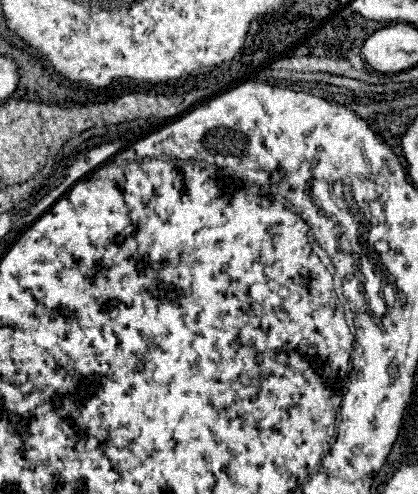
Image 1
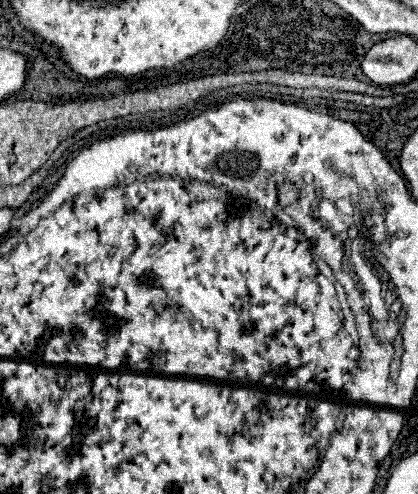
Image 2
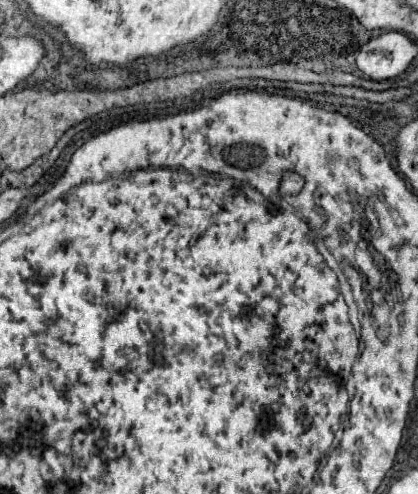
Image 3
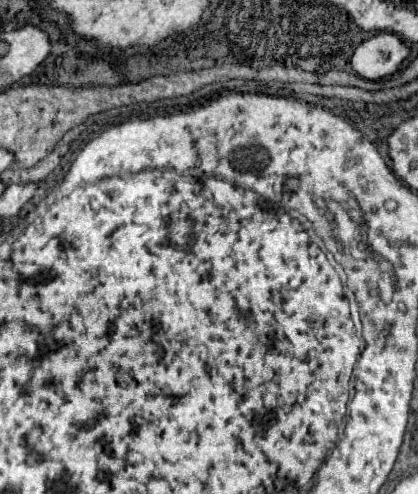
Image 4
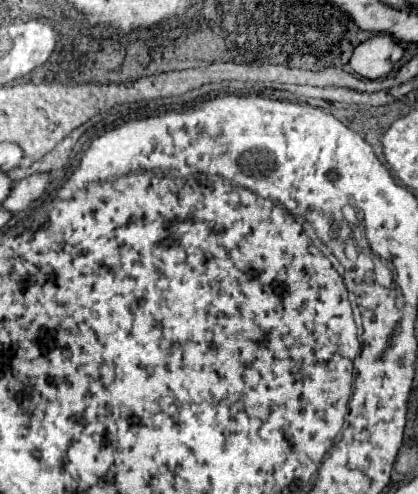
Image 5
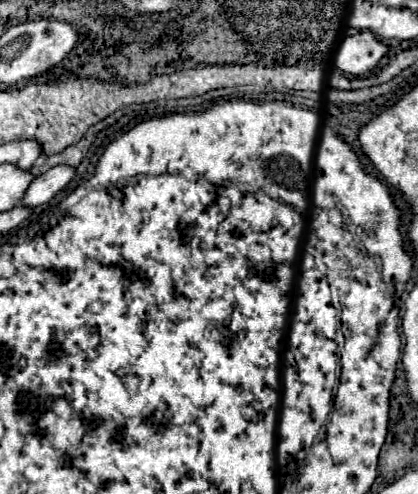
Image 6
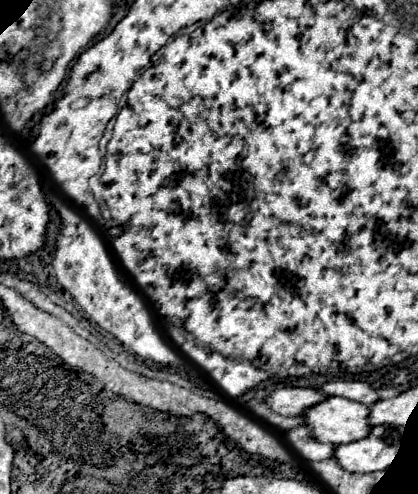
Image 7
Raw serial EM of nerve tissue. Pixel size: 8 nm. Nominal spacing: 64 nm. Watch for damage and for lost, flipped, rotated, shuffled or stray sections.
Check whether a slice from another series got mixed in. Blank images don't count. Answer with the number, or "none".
none

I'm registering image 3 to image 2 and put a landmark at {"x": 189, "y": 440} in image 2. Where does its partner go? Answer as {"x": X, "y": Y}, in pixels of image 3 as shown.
{"x": 188, "y": 453}

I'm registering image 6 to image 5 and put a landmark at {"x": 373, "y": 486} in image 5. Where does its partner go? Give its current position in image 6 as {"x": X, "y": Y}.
{"x": 358, "y": 483}

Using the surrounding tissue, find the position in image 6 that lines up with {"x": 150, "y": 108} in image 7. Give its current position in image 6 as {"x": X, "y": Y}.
{"x": 310, "y": 341}

